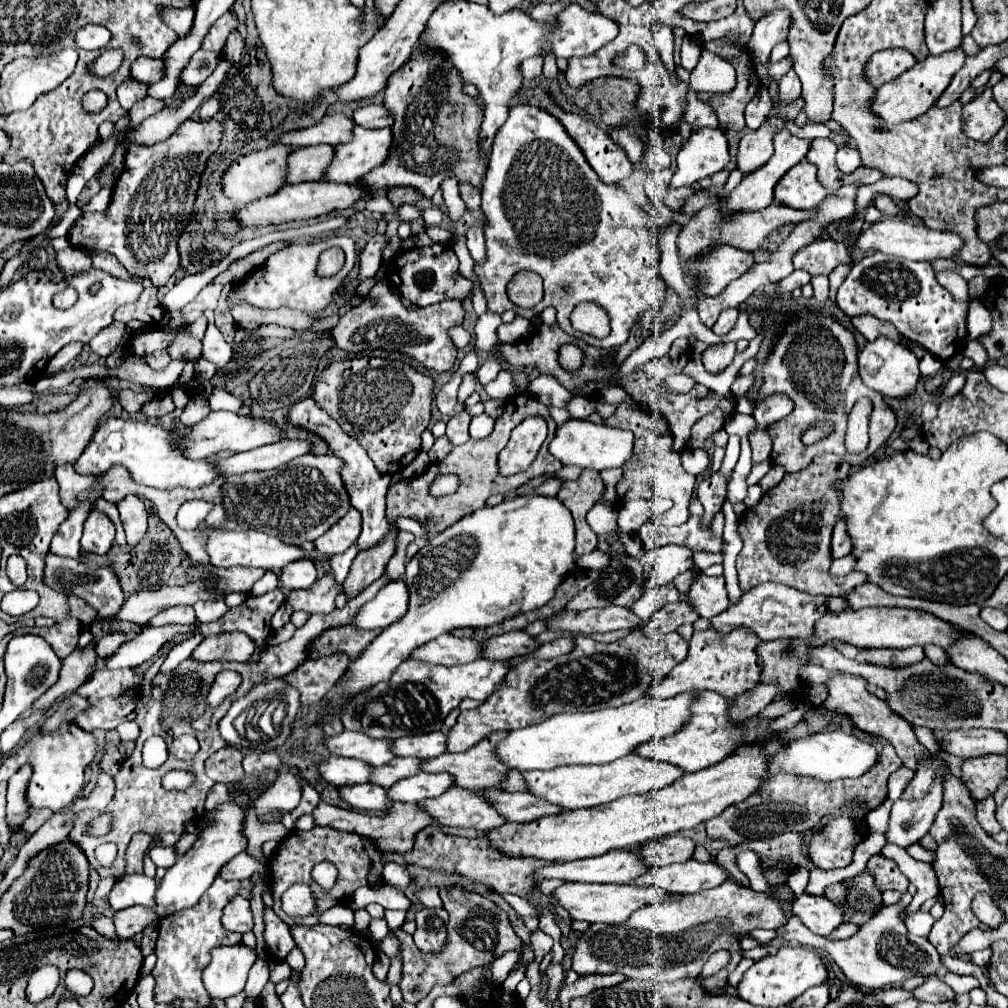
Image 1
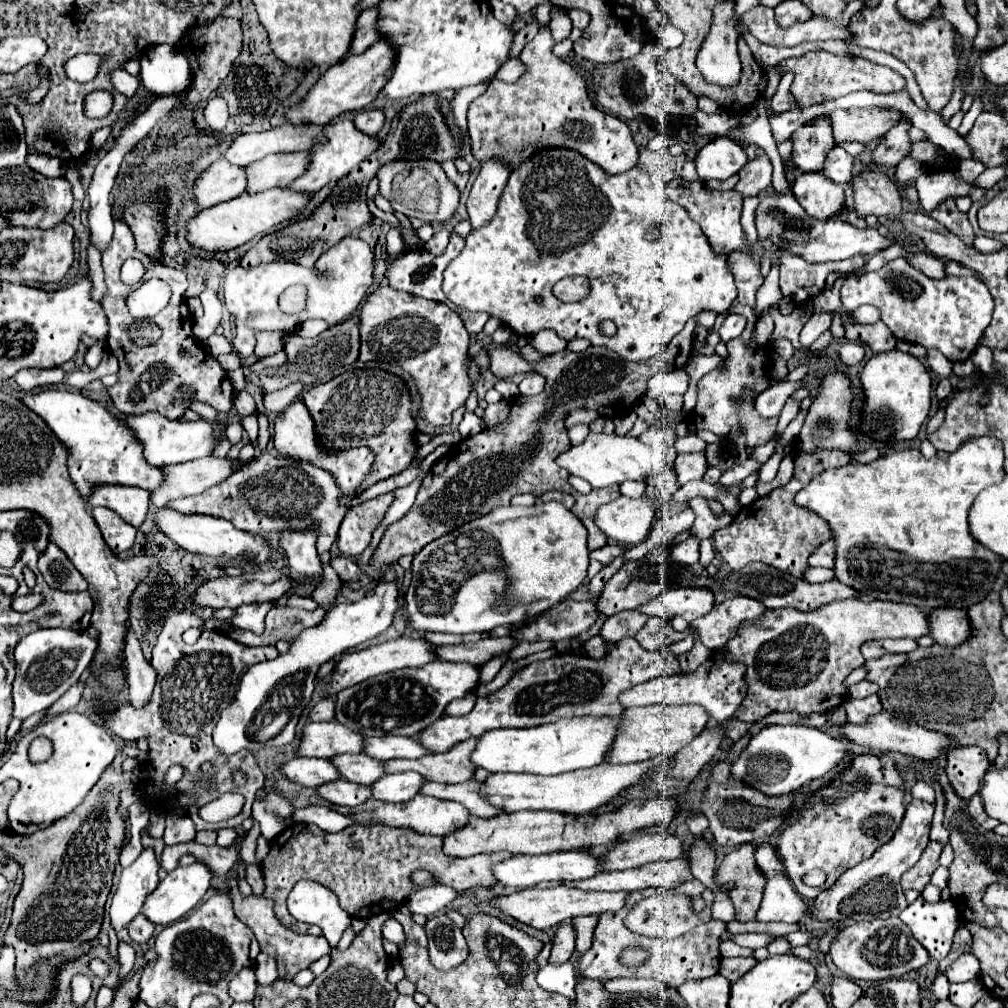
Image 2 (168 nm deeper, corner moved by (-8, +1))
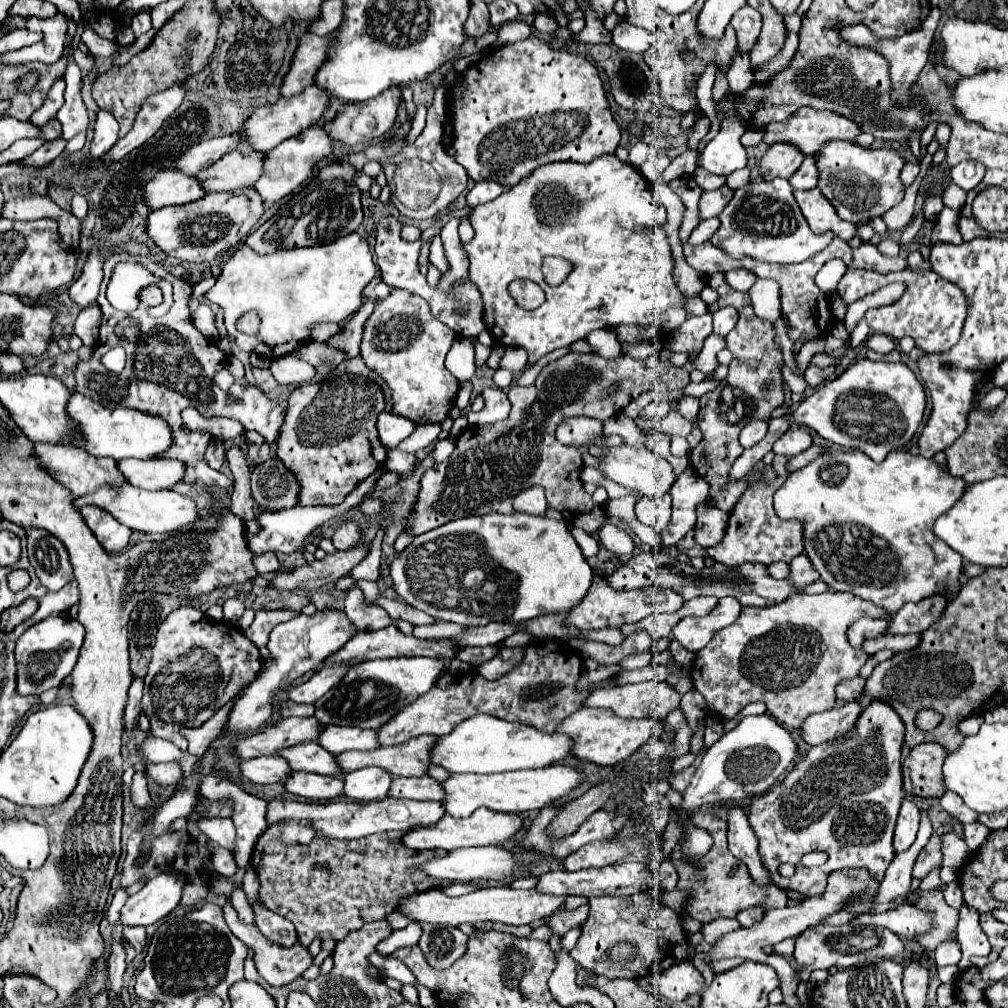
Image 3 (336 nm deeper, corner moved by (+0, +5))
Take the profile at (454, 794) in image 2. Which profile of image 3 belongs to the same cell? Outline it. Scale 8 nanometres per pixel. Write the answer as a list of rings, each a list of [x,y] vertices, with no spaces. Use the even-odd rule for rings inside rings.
[[[431,776],[423,778],[395,778],[389,790],[393,798],[413,798],[413,800],[445,800],[445,790],[441,782]]]

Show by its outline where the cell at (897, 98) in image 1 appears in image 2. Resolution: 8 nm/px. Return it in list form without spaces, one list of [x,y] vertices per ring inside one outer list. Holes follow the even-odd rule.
[[[849,108],[835,110],[827,118],[833,124],[835,146],[839,146],[843,142],[869,144],[877,138],[883,138],[887,130],[897,124],[901,114],[883,108]]]

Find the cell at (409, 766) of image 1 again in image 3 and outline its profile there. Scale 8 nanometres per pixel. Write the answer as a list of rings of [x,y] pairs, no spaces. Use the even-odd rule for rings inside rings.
[[[309,742],[309,744],[297,744],[293,748],[285,748],[285,752],[279,752],[279,756],[287,758],[291,766],[299,766],[297,770],[303,772],[311,772],[315,770],[337,770],[333,772],[319,772],[325,776],[341,776],[341,766],[337,764],[335,756],[331,752],[327,752],[325,748],[321,748],[319,742]]]

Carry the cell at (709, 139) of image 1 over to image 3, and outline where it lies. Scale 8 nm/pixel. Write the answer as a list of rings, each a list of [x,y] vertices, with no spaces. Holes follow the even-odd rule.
[[[723,98],[719,106],[725,112],[721,132],[703,148],[697,166],[711,174],[729,176],[731,172],[747,166],[747,152],[741,146],[741,136],[745,134],[747,126],[743,118],[739,118],[733,98]]]

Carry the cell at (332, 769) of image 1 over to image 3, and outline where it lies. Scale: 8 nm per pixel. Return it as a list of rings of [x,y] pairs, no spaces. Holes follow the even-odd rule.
[[[259,756],[243,760],[241,772],[255,784],[273,784],[273,782],[285,782],[293,770],[289,762],[281,756]]]

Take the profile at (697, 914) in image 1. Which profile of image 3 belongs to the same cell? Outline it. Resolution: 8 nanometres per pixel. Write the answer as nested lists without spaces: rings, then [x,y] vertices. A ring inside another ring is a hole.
[[[641,892],[641,894],[633,894],[633,896],[597,896],[597,898],[591,896],[589,906],[591,906],[591,912],[583,926],[581,938],[579,938],[577,946],[569,952],[569,956],[587,972],[597,972],[607,978],[637,980],[637,978],[649,978],[651,974],[663,972],[677,962],[689,960],[689,942],[687,942],[683,926],[679,930],[681,932],[681,956],[677,956],[677,958],[669,956],[675,948],[675,942],[671,942],[671,934],[667,934],[667,930],[663,930],[655,920],[653,922],[649,920],[649,914],[647,914],[649,892]],[[621,940],[633,942],[637,946],[637,958],[631,964],[629,962],[621,964],[621,966],[617,964],[615,970],[607,968],[607,962],[603,962],[603,956],[599,956],[599,954],[603,954],[609,946],[613,946],[615,942],[621,942]],[[641,974],[645,974],[645,976],[641,976]]]

